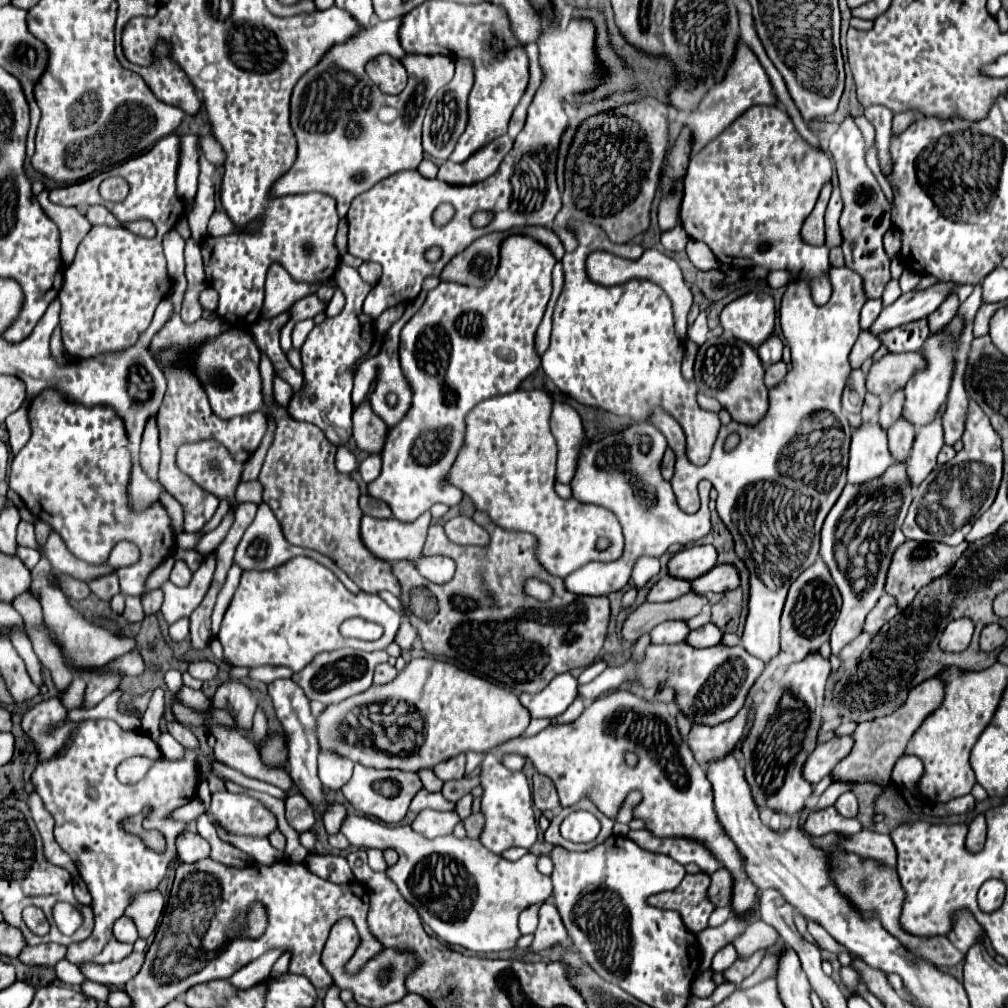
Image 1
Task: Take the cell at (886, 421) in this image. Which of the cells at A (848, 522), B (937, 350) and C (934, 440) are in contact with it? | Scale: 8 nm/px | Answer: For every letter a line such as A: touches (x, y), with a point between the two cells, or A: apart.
A: apart
B: touches (903, 403)
C: apart

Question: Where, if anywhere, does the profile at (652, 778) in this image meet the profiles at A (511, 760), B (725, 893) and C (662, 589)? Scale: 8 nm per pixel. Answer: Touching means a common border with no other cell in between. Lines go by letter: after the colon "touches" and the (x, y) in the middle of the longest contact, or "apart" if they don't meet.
A: touches (514, 753)
B: touches (732, 881)
C: apart

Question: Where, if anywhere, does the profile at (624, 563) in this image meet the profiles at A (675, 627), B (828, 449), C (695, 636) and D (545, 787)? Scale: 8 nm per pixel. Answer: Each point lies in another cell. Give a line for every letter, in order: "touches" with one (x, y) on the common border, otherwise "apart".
A: apart
B: touches (696, 495)
C: apart
D: apart

